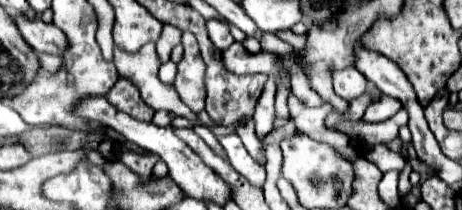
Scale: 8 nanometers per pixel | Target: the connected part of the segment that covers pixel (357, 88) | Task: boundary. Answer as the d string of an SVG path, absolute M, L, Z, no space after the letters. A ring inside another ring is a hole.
M354 67L334 73L334 91L338 97L344 97L346 101L352 101L354 97L362 95L366 87L368 87L366 77Z

